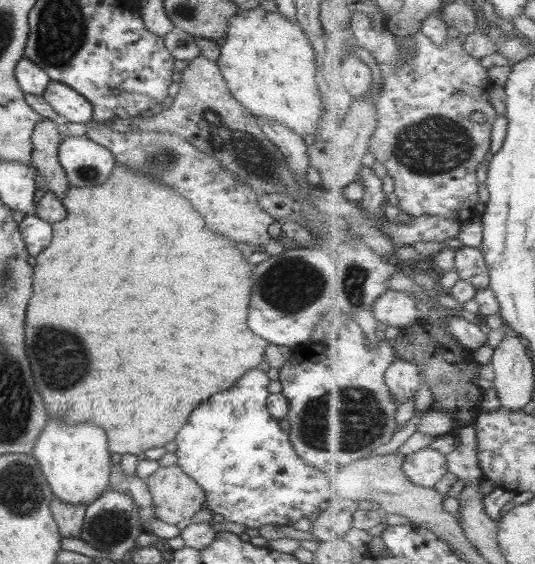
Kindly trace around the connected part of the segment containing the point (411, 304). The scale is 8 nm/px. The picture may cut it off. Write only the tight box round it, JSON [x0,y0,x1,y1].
[373,290,420,329]

